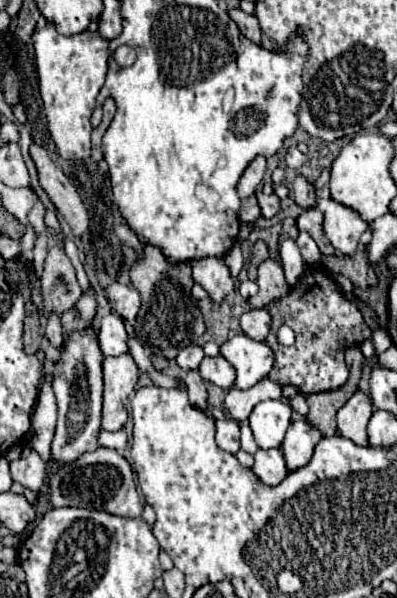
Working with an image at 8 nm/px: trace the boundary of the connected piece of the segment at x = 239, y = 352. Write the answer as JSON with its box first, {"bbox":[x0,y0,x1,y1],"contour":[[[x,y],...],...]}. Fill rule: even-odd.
{"bbox":[221,332,275,390],"contour":[[[243,332],[231,336],[221,346],[221,356],[229,360],[237,370],[237,380],[233,388],[241,388],[241,390],[251,388],[253,384],[263,380],[275,364],[275,354],[267,346],[267,342],[251,340]]]}

